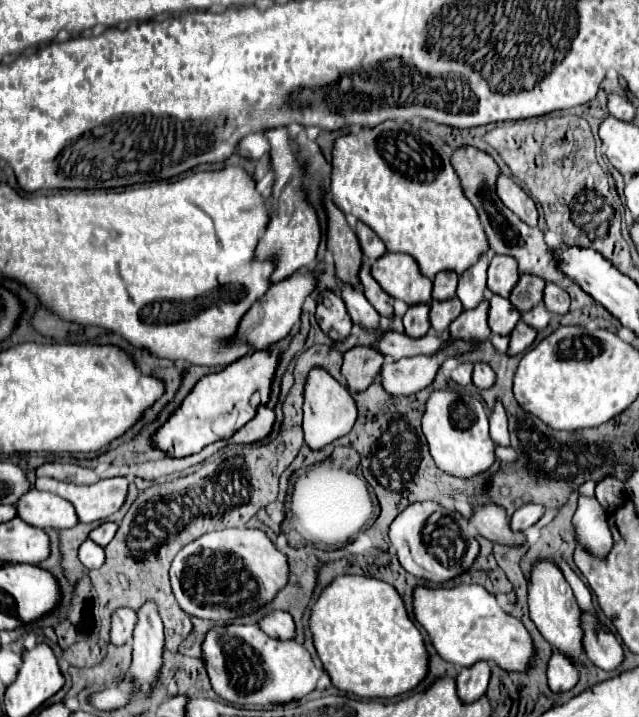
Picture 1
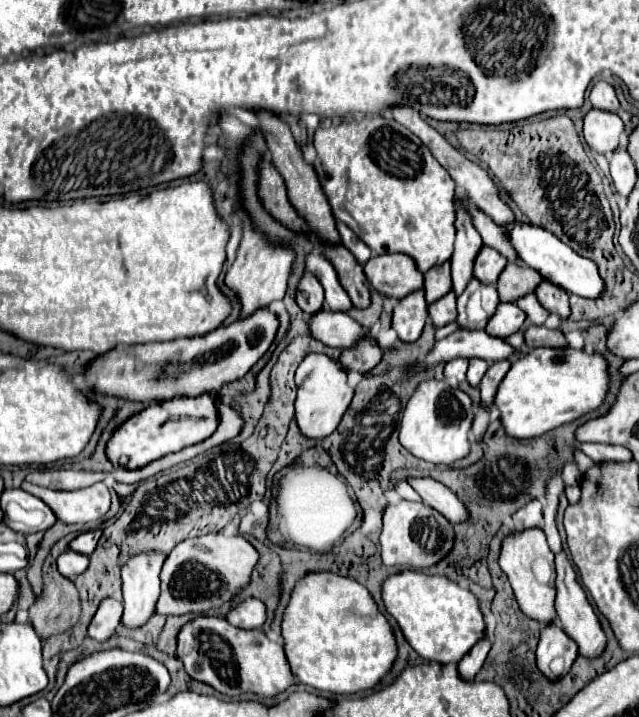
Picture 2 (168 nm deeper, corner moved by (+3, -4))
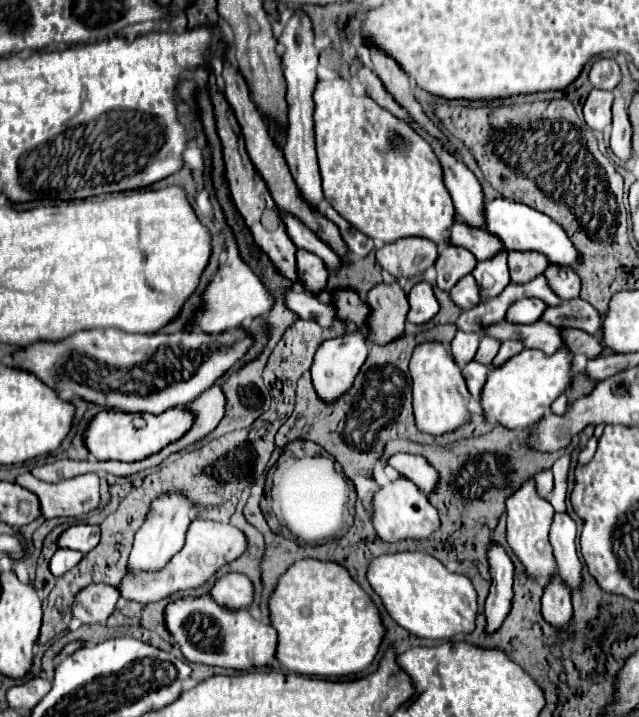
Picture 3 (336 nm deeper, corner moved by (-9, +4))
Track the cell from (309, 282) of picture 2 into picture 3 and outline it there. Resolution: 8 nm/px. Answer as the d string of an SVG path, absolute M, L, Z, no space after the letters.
M296 250L296 270L306 292L318 294L328 282L328 270L324 262L308 250Z

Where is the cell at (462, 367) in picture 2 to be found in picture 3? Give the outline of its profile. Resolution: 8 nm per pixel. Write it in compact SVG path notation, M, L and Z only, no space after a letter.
M458 330L454 340L452 340L452 356L454 356L454 360L460 366L468 364L476 354L478 344L480 344L480 334L466 334L466 332Z

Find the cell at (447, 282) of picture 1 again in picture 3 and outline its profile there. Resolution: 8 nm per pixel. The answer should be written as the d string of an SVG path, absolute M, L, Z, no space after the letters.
M446 246L438 260L436 260L436 272L438 272L438 288L440 290L452 290L460 278L472 272L476 266L476 258L458 246Z

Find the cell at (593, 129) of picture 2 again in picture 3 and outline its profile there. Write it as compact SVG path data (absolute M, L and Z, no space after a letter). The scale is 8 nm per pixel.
M592 88L586 102L584 102L584 118L586 124L592 130L600 130L600 132L608 132L610 124L612 124L612 92L608 90L598 90Z

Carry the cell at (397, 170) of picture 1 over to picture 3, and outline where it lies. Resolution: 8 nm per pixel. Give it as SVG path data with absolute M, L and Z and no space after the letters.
M338 76L332 82L318 80L314 88L314 140L324 198L356 230L372 238L376 244L404 237L428 238L438 246L448 244L450 226L456 214L452 198L442 182L442 168L430 144L412 132L408 124L374 104L370 96L356 96L350 82Z

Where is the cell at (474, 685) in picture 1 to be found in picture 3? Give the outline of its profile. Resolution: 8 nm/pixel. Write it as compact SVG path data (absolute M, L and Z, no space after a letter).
M490 540L490 546L486 550L492 586L490 594L486 598L486 616L488 616L488 632L494 632L500 628L504 618L510 612L512 602L512 576L514 576L514 564L506 550Z

